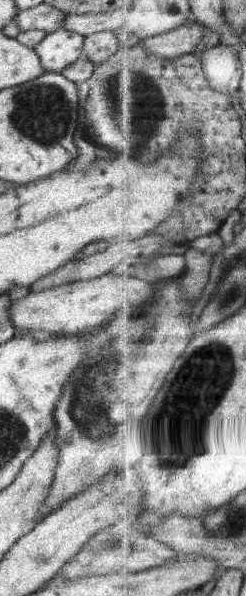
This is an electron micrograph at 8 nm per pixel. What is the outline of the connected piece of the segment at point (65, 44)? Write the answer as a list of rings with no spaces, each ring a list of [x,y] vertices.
[[[63,27],[47,33],[42,41],[34,47],[42,67],[48,72],[60,74],[65,67],[84,56],[84,38],[84,35]]]

